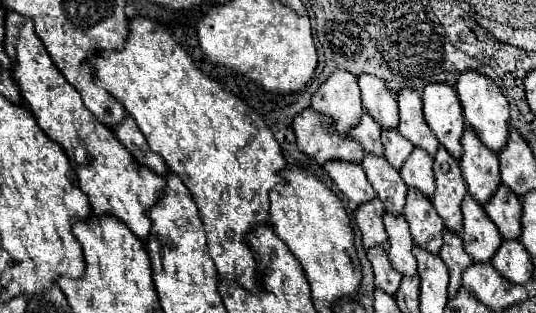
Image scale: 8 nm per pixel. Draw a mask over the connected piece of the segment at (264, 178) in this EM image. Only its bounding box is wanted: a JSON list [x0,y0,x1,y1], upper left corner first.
[91,17,287,295]

